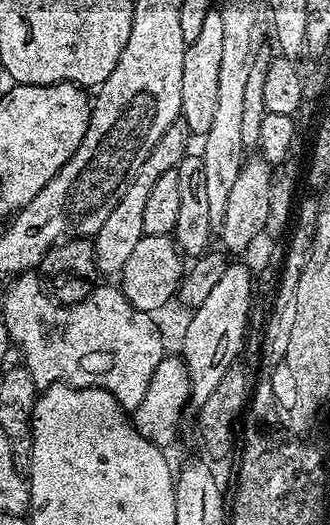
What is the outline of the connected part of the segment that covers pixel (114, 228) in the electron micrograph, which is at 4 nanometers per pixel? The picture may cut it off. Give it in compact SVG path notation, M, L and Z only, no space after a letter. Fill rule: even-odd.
M176 122L169 126L169 130L165 130L165 134L161 134L157 146L153 146L149 158L145 158L145 162L141 162L141 166L136 170L135 175L127 181L127 186L120 194L117 206L113 206L113 210L109 210L109 218L105 218L105 226L101 226L101 230L93 238L95 266L100 273L122 273L125 261L129 258L129 253L135 249L137 242L141 242L144 235L141 218L145 211L145 202L149 199L153 185L157 183L157 178L161 178L161 174L165 174L165 170L178 168L179 163L187 155L188 137L186 124Z

